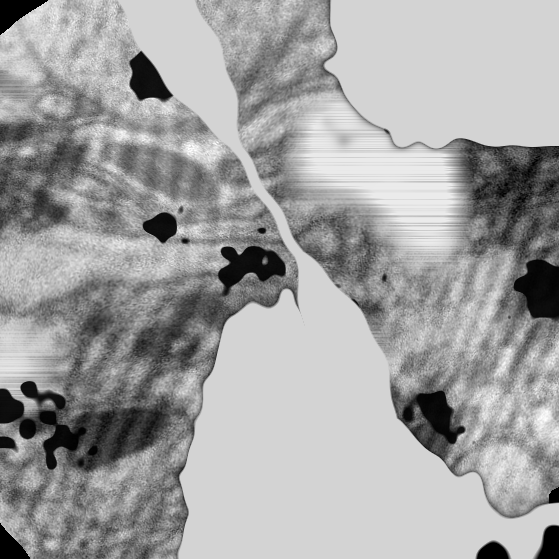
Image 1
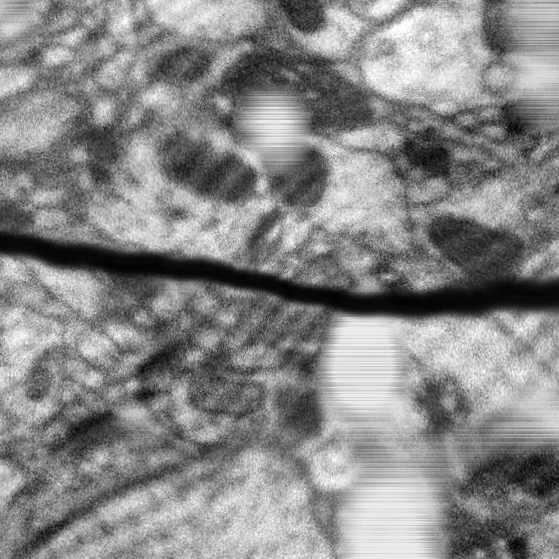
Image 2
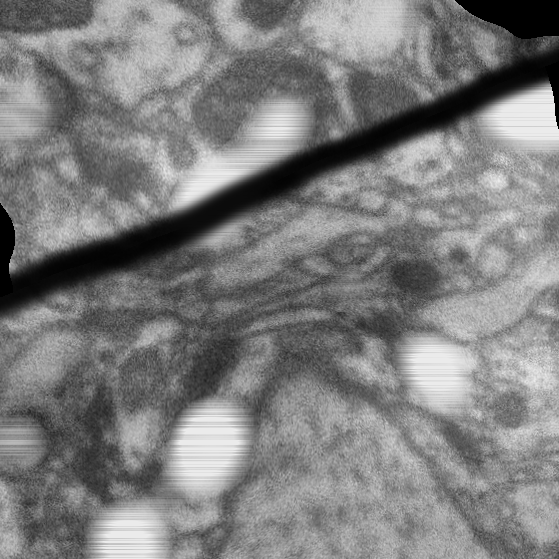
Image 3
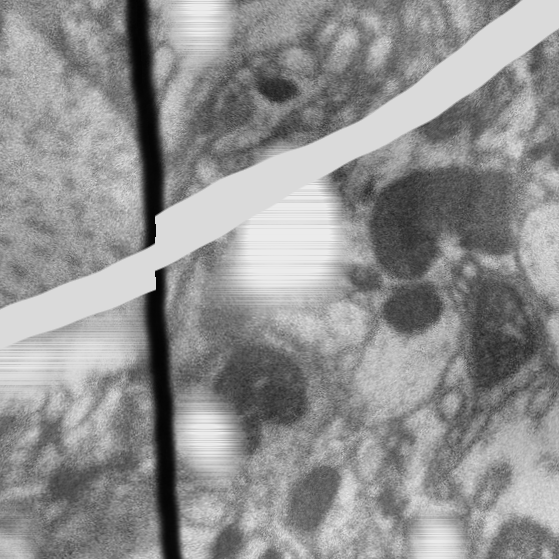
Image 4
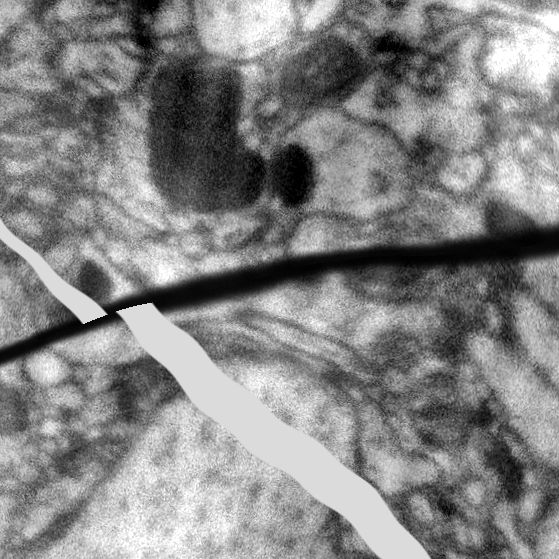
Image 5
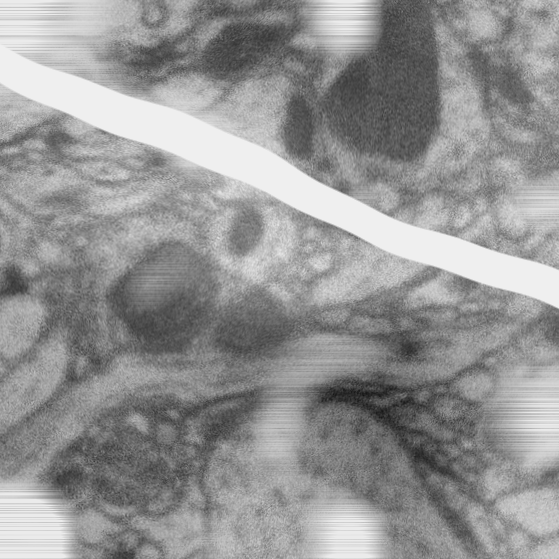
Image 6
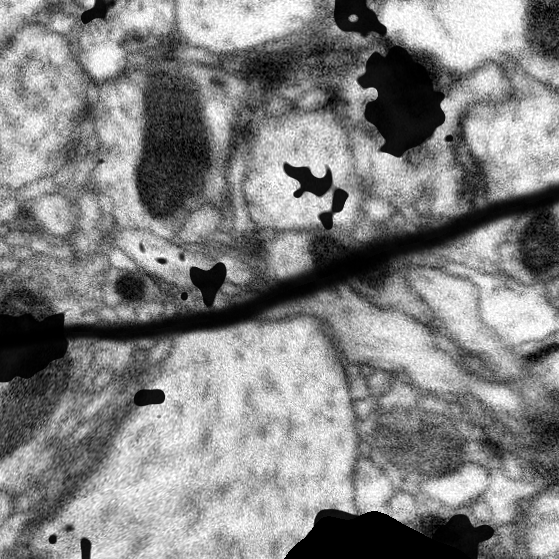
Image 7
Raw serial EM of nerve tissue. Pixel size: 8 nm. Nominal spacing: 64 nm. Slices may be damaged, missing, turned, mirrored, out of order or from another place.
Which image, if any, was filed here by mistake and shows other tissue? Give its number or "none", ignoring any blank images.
none

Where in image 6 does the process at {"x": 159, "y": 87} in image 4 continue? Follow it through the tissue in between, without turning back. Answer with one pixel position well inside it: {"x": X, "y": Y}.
{"x": 473, "y": 385}

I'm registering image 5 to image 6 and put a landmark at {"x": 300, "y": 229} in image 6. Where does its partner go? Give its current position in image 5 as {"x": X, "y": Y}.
{"x": 284, "y": 241}

